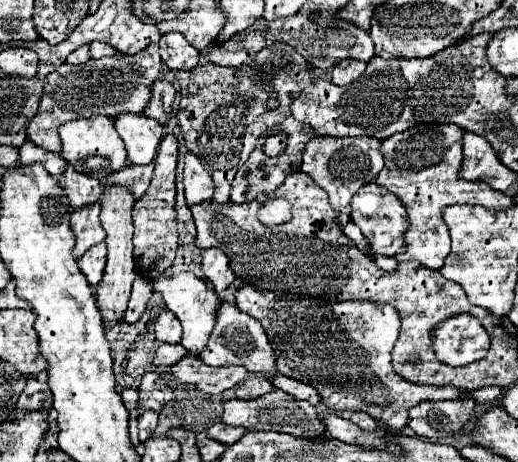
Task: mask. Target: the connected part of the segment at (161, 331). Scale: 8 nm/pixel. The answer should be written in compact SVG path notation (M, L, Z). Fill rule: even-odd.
M162 311L156 321L156 339L162 343L180 343L182 325L172 311Z

